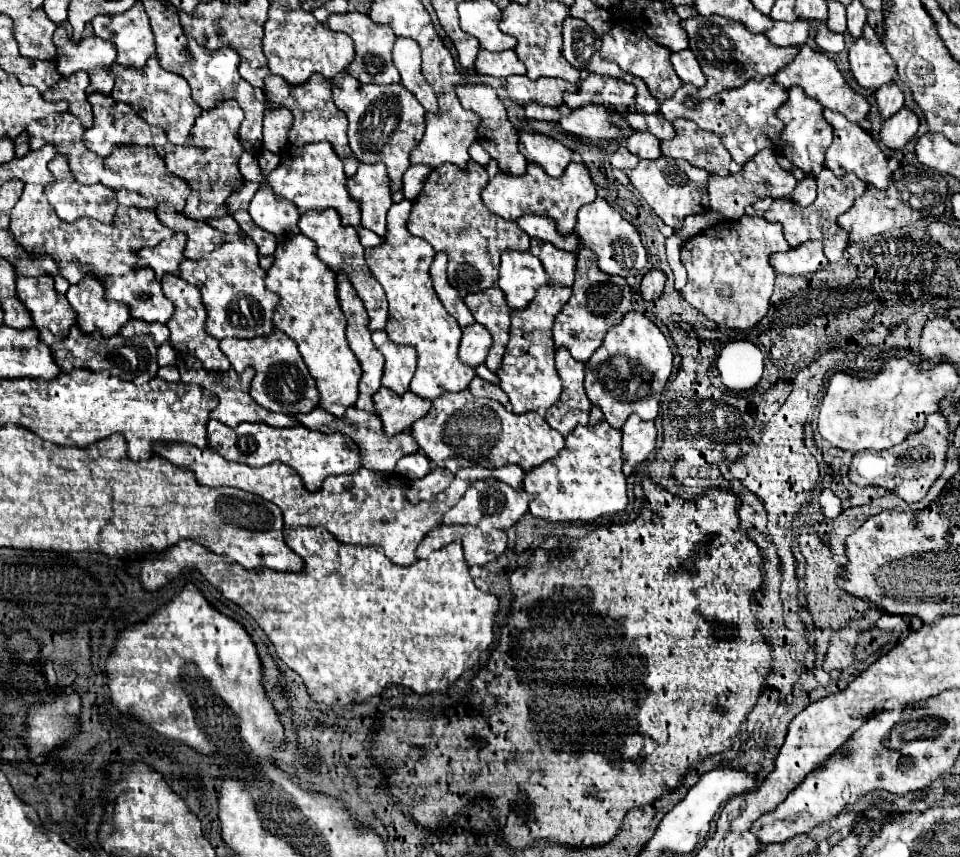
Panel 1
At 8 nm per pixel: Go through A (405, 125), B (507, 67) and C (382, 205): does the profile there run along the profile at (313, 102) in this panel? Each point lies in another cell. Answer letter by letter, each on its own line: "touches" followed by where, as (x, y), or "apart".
A: touches (347, 123)
B: apart
C: touches (355, 172)

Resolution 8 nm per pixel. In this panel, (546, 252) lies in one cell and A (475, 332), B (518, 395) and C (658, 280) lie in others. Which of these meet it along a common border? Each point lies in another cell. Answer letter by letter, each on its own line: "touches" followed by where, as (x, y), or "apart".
A: apart
B: touches (559, 285)
C: apart

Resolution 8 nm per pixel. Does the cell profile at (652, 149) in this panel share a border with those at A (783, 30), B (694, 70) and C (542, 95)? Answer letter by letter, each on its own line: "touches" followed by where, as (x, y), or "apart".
A: apart
B: apart
C: apart

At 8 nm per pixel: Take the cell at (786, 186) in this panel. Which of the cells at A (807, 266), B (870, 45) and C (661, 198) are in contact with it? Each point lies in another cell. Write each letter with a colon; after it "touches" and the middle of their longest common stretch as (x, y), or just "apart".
A: apart
B: apart
C: touches (707, 192)

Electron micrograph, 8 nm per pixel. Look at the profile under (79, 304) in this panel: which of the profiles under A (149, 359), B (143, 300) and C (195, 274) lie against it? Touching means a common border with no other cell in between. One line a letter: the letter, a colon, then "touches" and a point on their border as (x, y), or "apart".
A: touches (94, 333)
B: touches (114, 300)
C: apart

